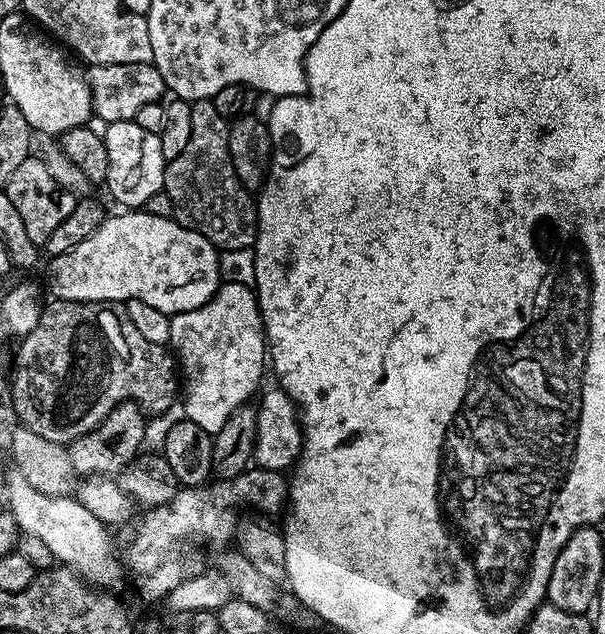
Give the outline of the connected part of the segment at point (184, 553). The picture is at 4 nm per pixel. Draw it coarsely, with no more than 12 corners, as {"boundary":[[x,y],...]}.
{"boundary":[[283,473],[179,487],[117,537],[146,600],[195,575],[190,544],[234,540],[233,508],[281,513]]}

